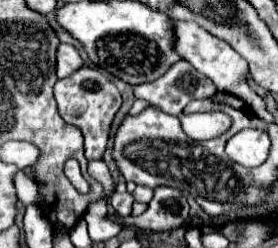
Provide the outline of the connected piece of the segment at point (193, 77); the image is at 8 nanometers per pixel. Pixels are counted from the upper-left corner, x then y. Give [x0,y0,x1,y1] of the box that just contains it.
[135,61,217,115]

